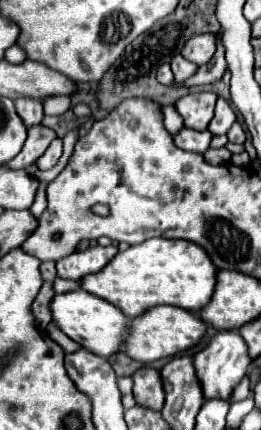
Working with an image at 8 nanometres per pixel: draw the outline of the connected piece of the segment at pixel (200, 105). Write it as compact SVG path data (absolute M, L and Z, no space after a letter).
M209 91L189 93L189 95L181 97L175 103L175 109L183 117L185 127L197 129L197 131L205 131L209 121L211 121L211 117L213 117L215 101L217 101L217 95L209 93Z

